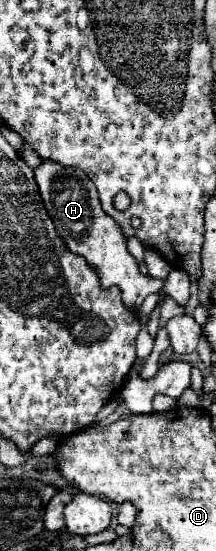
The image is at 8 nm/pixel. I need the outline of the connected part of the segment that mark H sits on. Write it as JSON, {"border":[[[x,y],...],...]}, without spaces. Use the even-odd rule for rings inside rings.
{"border":[[[41,161],[41,165],[37,165],[33,173],[39,185],[41,199],[49,217],[55,223],[57,233],[63,237],[63,241],[73,253],[83,255],[87,263],[97,269],[103,287],[117,285],[123,293],[123,303],[133,309],[139,309],[147,295],[159,293],[163,281],[155,281],[153,277],[141,275],[135,257],[127,249],[127,239],[123,237],[123,231],[113,221],[113,217],[103,213],[95,185],[81,169],[69,167],[67,175],[67,167],[59,165],[57,161]]]}

